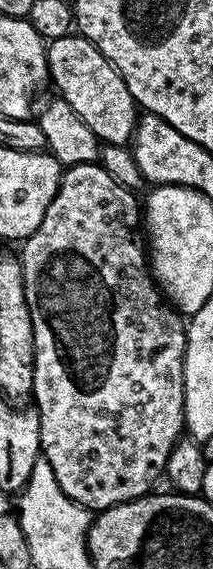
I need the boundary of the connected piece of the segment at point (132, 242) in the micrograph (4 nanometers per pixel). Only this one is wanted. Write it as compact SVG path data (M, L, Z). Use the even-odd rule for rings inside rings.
M99 162L83 163L67 168L60 176L60 188L54 197L54 201L50 201L50 209L46 209L46 217L42 217L42 225L38 225L35 233L23 240L24 252L19 252L18 255L24 274L24 284L26 285L26 305L30 305L30 321L34 321L34 385L32 386L31 398L34 400L36 412L40 414L40 449L43 457L50 463L58 485L61 486L66 497L79 503L81 507L87 508L92 513L99 513L108 507L116 507L119 503L128 503L132 499L140 499L149 494L155 488L152 486L155 485L156 478L161 478L164 475L166 461L170 457L174 445L186 431L184 426L184 350L188 336L186 323L180 312L166 302L160 288L156 285L155 279L152 278L150 259L146 254L145 240L142 238L142 207L138 199L136 203L136 199L132 195L135 194L129 188L118 185L118 181L114 181L114 177L110 177L110 173L106 173L106 169L101 167Z

